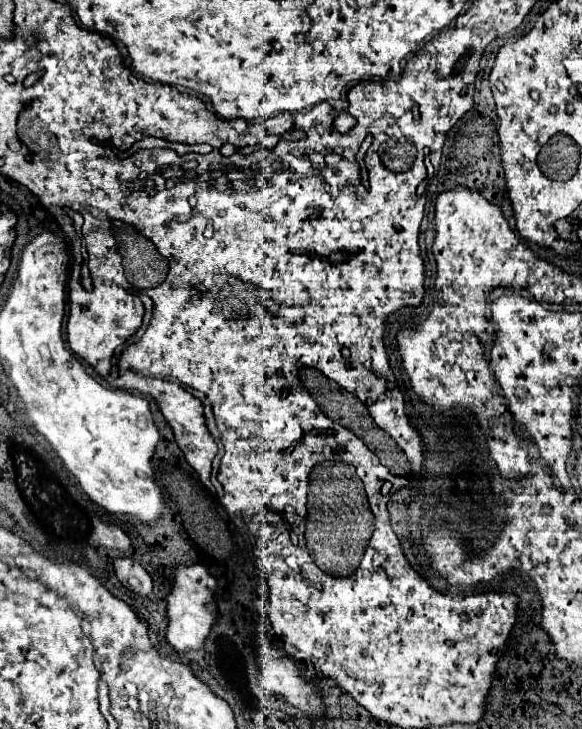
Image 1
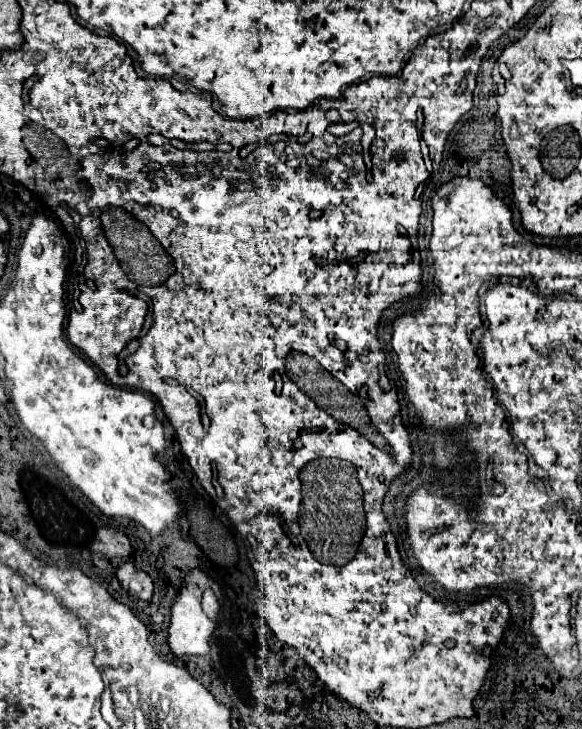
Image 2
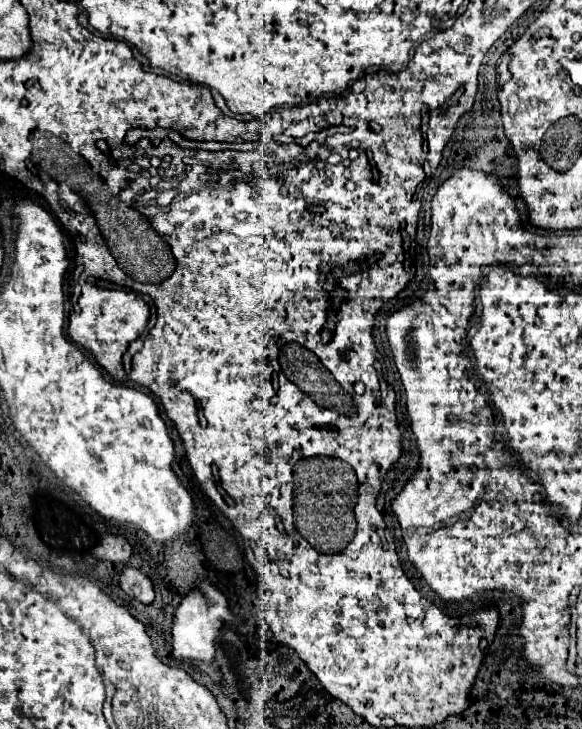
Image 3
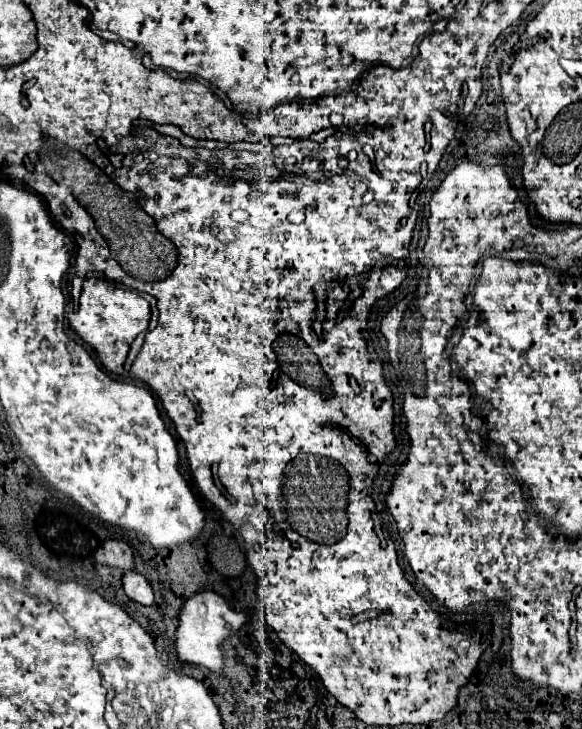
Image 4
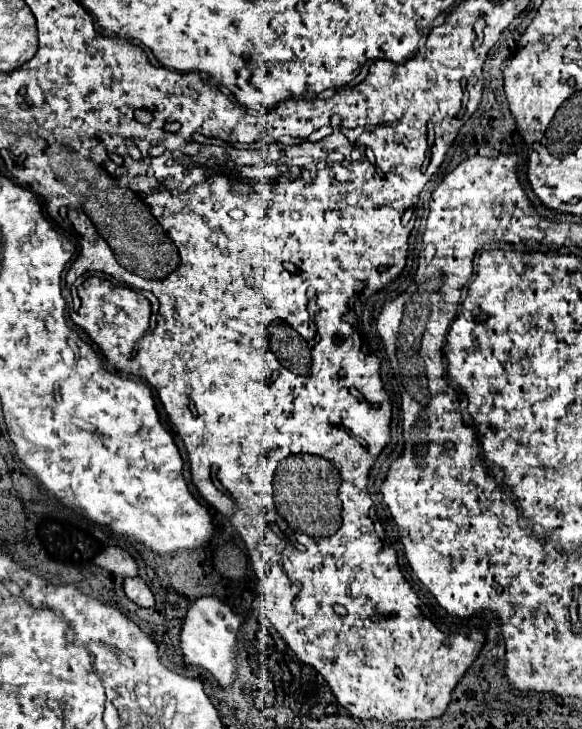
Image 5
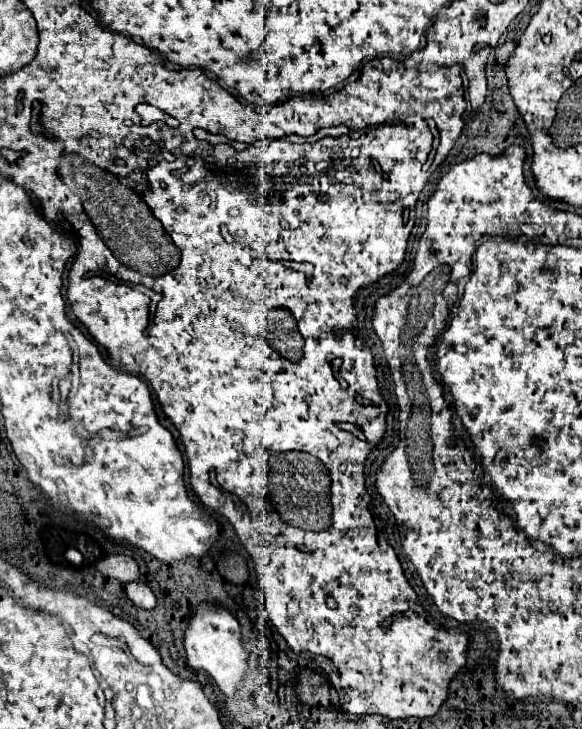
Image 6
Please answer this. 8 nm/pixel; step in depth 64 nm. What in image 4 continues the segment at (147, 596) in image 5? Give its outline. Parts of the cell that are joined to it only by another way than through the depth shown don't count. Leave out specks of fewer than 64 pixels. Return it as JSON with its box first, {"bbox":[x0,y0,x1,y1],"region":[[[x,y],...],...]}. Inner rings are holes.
{"bbox":[122,572,154,606],"region":[[[126,572],[122,578],[124,584],[124,592],[128,598],[132,598],[134,602],[142,604],[142,606],[150,606],[154,602],[154,594],[150,584],[146,582],[146,578],[138,572]]]}

